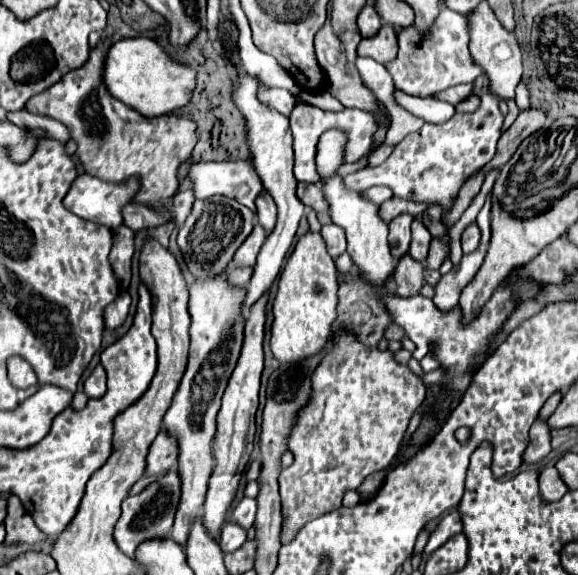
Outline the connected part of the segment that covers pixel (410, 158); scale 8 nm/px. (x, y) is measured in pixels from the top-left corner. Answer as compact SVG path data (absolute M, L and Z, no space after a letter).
M485 93L481 95L481 105L477 111L455 113L449 121L439 125L425 123L419 131L407 135L407 139L395 147L385 163L351 173L345 177L345 183L355 191L387 185L397 197L425 201L429 205L441 203L447 211L453 205L463 181L493 159L497 141L501 137L501 125L503 113L499 109L499 99L491 93Z

